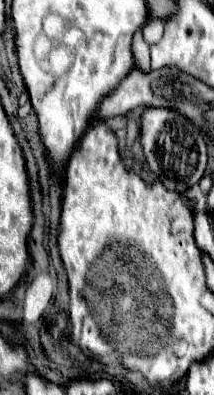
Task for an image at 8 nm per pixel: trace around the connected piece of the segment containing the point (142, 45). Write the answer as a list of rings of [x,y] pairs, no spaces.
[[[137,31],[135,37],[133,37],[133,45],[131,45],[131,51],[133,51],[133,59],[135,59],[135,67],[143,73],[151,71],[149,67],[149,43],[143,39],[143,35]]]

